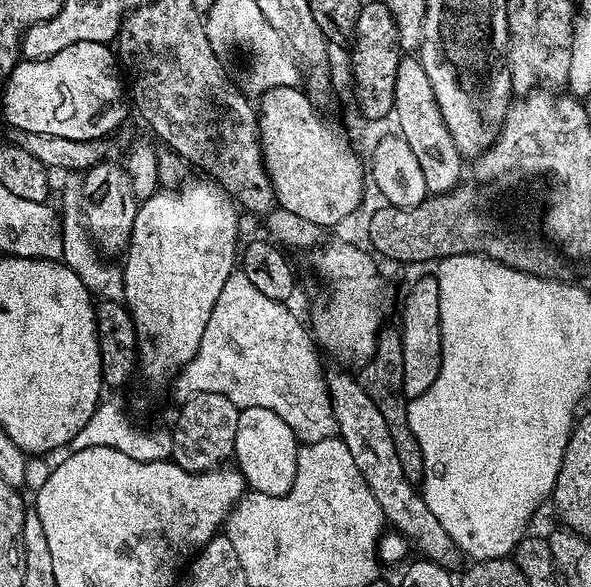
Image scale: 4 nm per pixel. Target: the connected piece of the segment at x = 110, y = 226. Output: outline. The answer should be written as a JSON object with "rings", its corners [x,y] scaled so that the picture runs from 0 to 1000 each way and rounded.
{"rings":[[[178,273],[154,283],[140,298],[139,363],[149,397],[166,414],[178,434],[212,428],[222,414],[227,373],[237,342],[228,334],[222,302],[213,286],[200,274]]]}

